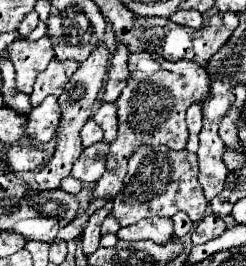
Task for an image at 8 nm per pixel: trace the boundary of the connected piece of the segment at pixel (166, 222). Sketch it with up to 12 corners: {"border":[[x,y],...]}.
{"border":[[147,218],[117,232],[121,240],[173,238],[171,218]]}

